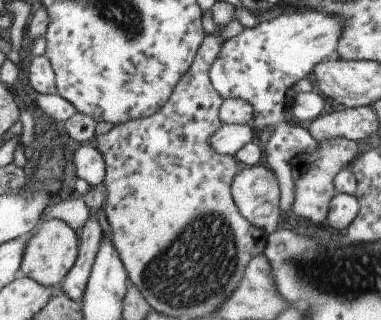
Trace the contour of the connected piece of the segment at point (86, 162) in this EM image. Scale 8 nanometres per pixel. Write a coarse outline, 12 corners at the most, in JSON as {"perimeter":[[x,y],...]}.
{"perimeter":[[93,143],[83,144],[75,157],[78,176],[104,186],[105,155]]}

